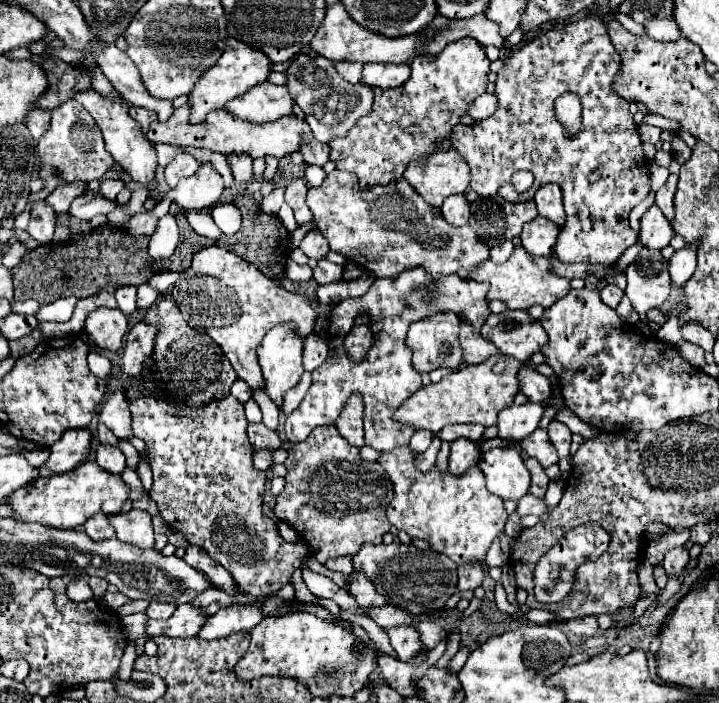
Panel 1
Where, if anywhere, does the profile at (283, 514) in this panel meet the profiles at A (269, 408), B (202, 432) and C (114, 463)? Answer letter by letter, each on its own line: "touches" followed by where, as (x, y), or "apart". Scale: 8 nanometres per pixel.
A: apart
B: touches (307, 544)
C: apart

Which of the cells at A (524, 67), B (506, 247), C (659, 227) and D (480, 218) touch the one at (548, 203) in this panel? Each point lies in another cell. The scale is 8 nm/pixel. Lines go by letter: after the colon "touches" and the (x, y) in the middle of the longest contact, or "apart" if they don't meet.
A: touches (561, 197)
B: apart
C: apart
D: touches (536, 207)

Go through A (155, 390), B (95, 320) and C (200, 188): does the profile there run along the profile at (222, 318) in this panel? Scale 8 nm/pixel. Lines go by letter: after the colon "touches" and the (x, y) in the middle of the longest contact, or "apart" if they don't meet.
A: touches (205, 333)
B: apart
C: apart

